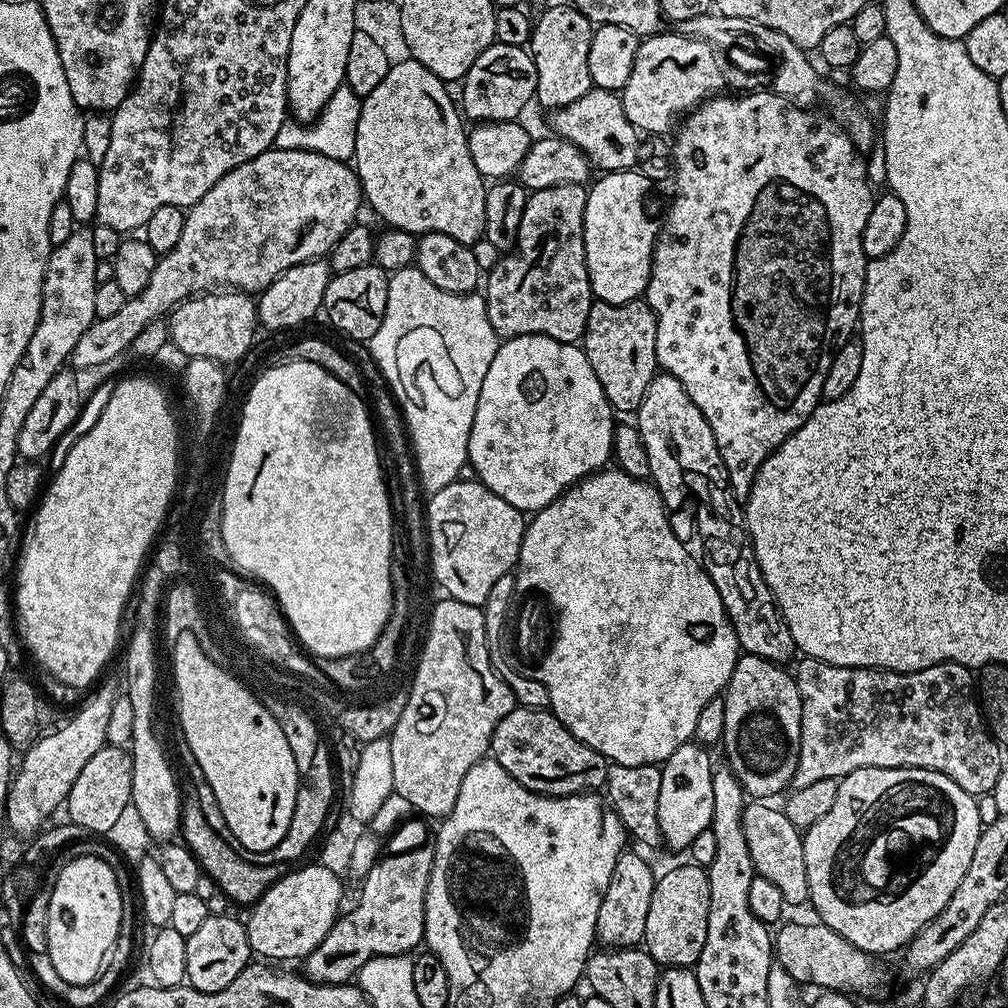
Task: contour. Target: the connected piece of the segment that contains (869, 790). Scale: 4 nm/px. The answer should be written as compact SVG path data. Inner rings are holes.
M859 768L843 777L838 783L838 798L834 798L834 806L814 826L803 833L806 877L809 882L808 900L816 907L819 923L830 926L834 934L842 934L846 942L854 942L858 950L869 954L876 952L896 952L908 945L914 937L946 906L950 894L958 890L958 882L962 882L962 874L966 874L966 866L970 866L970 858L974 854L974 846L978 846L978 838L982 831L978 814L977 797L966 794L958 782L946 778L946 774L926 770L925 768Z

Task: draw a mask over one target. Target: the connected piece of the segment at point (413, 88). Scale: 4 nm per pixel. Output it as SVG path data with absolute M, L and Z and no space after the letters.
M409 58L404 62L391 65L382 82L379 82L378 86L375 86L374 90L371 90L370 94L363 97L360 101L354 167L356 176L360 180L360 191L367 207L369 204L385 220L383 223L387 227L401 228L413 234L423 234L425 232L446 234L458 242L471 246L481 239L484 234L484 223L486 222L486 178L478 170L478 166L474 166L474 158L470 158L468 132L466 127L464 128L465 121L462 119L462 112L458 107L457 101L455 99L452 101L448 88L449 85L445 81L439 80L430 70L426 70L426 66L422 66L416 60Z

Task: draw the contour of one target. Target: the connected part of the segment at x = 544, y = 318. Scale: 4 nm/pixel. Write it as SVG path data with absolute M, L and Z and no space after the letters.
M563 184L562 186L550 186L537 192L532 192L526 202L526 210L522 210L522 226L518 226L518 238L515 249L507 254L501 255L497 264L487 273L486 287L482 295L484 304L488 308L490 326L496 331L497 337L507 338L509 336L549 336L563 344L576 344L583 341L584 331L588 328L590 310L594 303L592 294L592 283L588 277L586 266L586 250L584 249L584 219L586 218L586 198L588 188L583 184Z

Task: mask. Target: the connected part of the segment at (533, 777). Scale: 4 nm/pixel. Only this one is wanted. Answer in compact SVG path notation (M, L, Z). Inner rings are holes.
M517 706L498 722L492 735L491 759L497 760L510 778L544 796L573 796L575 792L603 789L608 782L610 761L574 738L552 711L541 708Z

